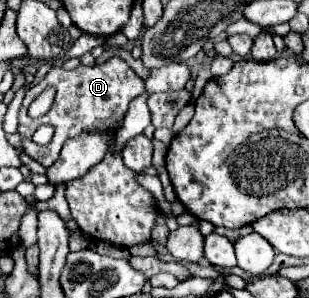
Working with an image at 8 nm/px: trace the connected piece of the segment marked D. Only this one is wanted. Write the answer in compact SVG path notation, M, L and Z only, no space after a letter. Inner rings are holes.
M113 56L109 58L105 64L95 64L95 66L77 66L75 70L65 70L61 66L55 66L49 70L49 74L45 76L45 80L31 88L25 98L23 98L23 106L21 106L21 112L19 112L19 134L23 136L23 144L25 144L25 152L37 160L39 164L43 164L45 168L49 168L57 158L59 158L59 152L63 148L63 144L69 140L69 138L77 138L79 134L91 134L91 132L107 132L107 134L117 134L121 124L123 124L123 118L127 114L127 108L129 108L129 102L135 100L137 96L141 96L145 92L145 80L141 80L133 70L131 66L119 58L119 56ZM53 86L57 92L55 92L55 100L53 100L53 106L51 110L43 116L43 118L29 118L27 114L27 108L29 104L45 90ZM43 124L51 124L55 128L55 134L53 134L53 140L47 144L47 146L41 146L41 144L35 144L31 140L31 136L35 134L35 130Z

